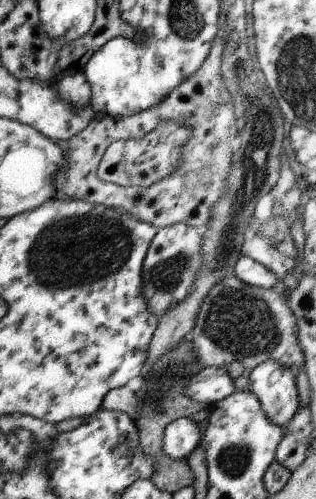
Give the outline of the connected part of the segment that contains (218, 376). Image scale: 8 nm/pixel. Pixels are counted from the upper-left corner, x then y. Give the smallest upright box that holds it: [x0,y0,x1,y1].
[186,367,235,406]

